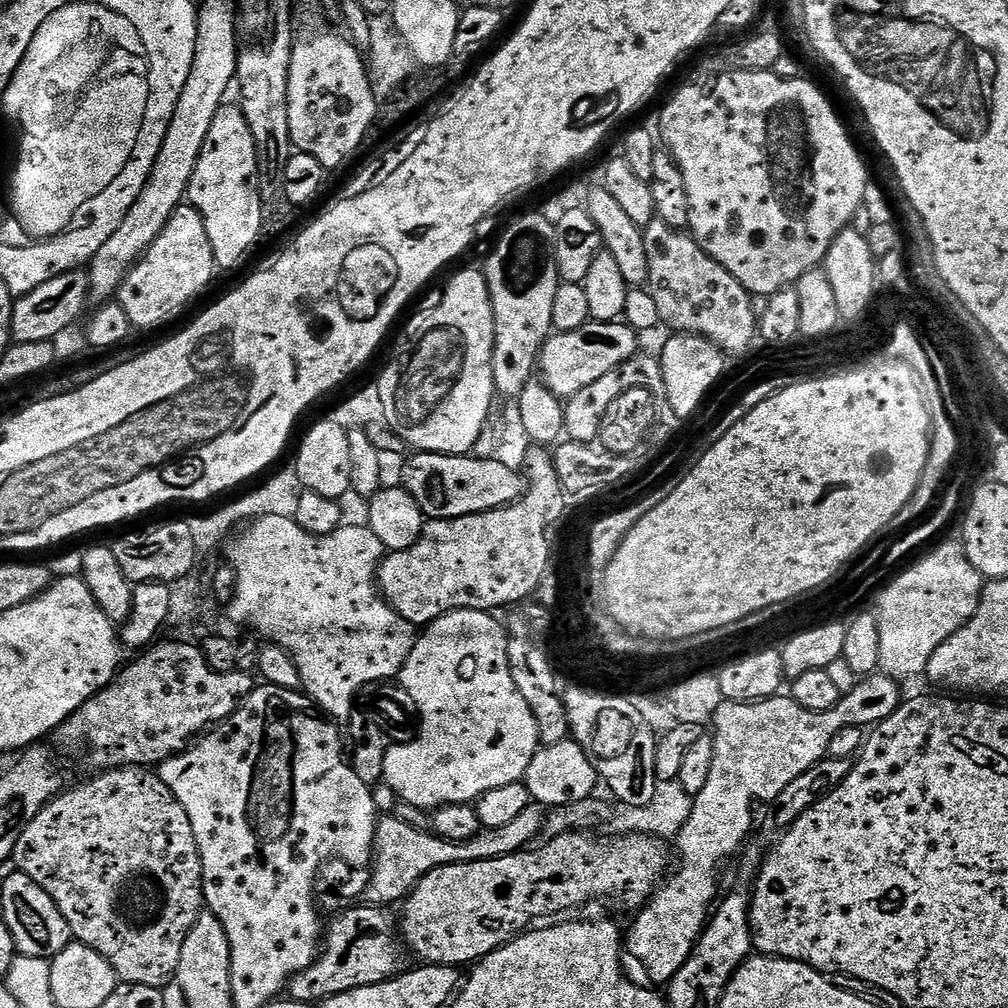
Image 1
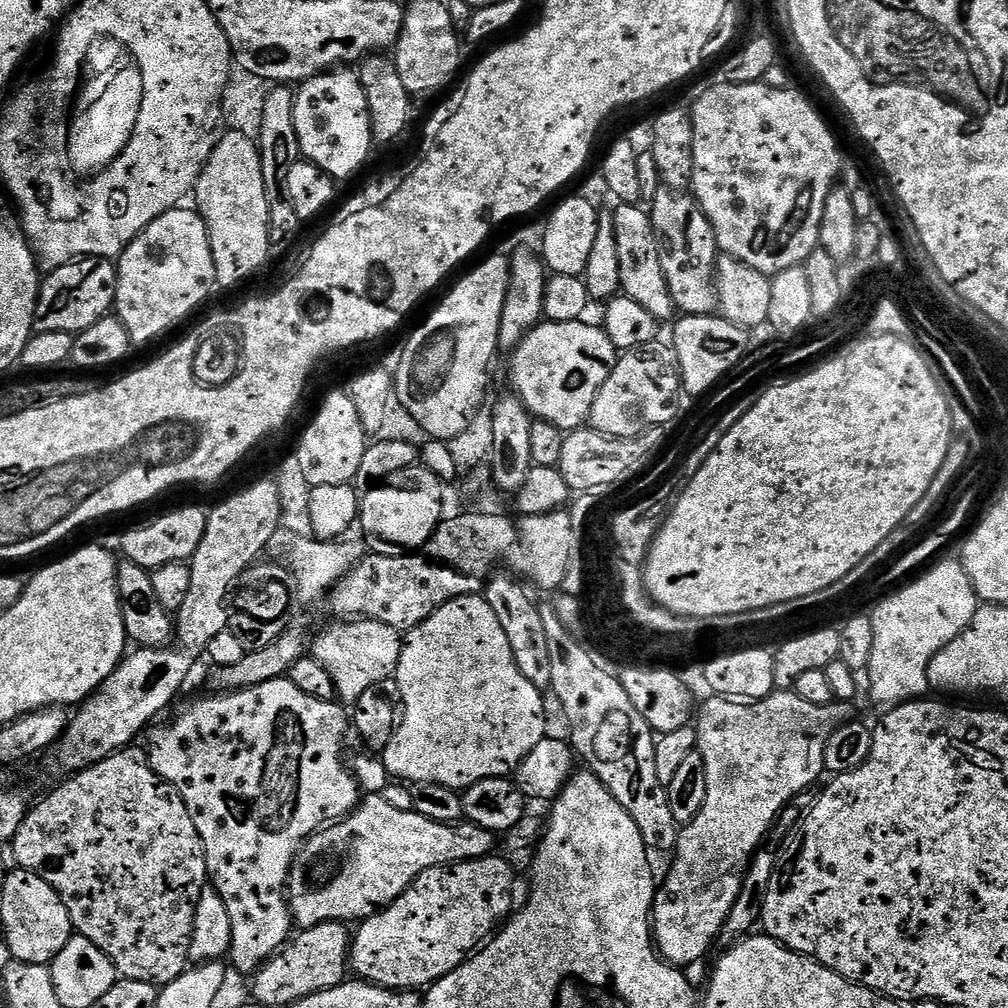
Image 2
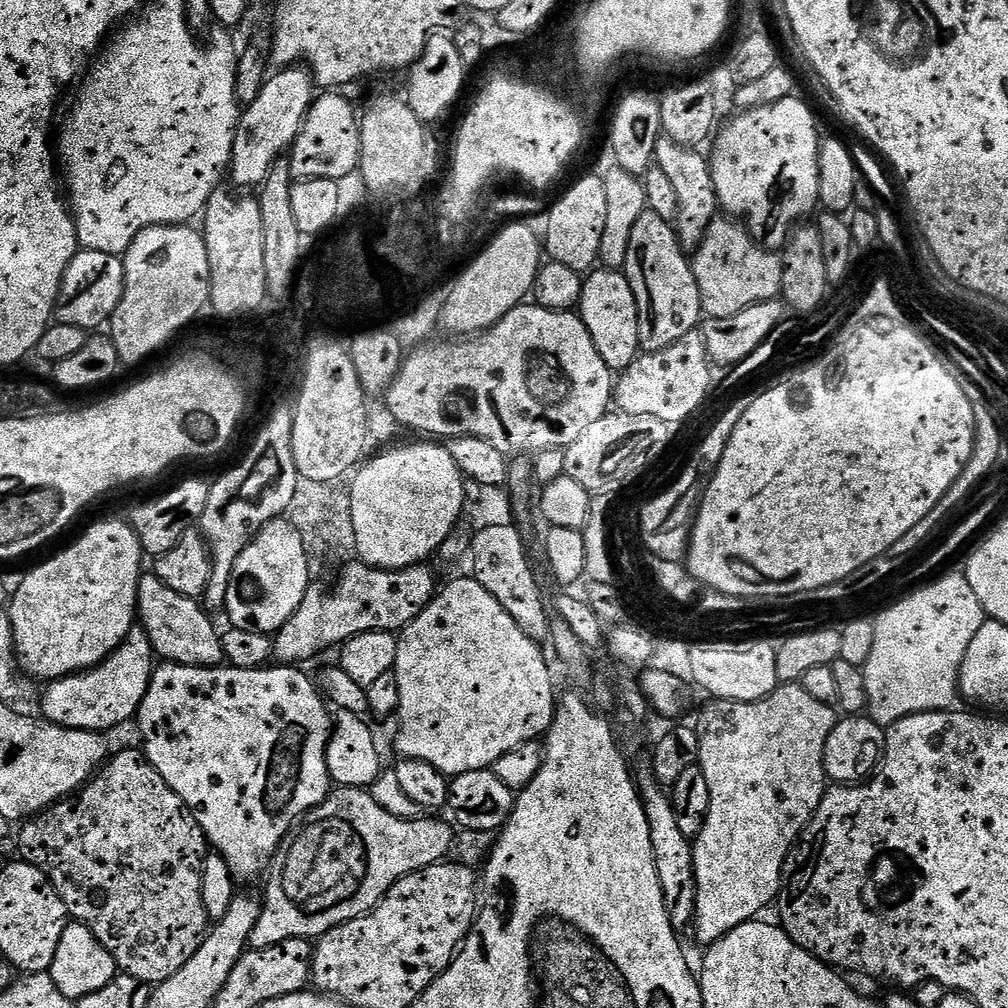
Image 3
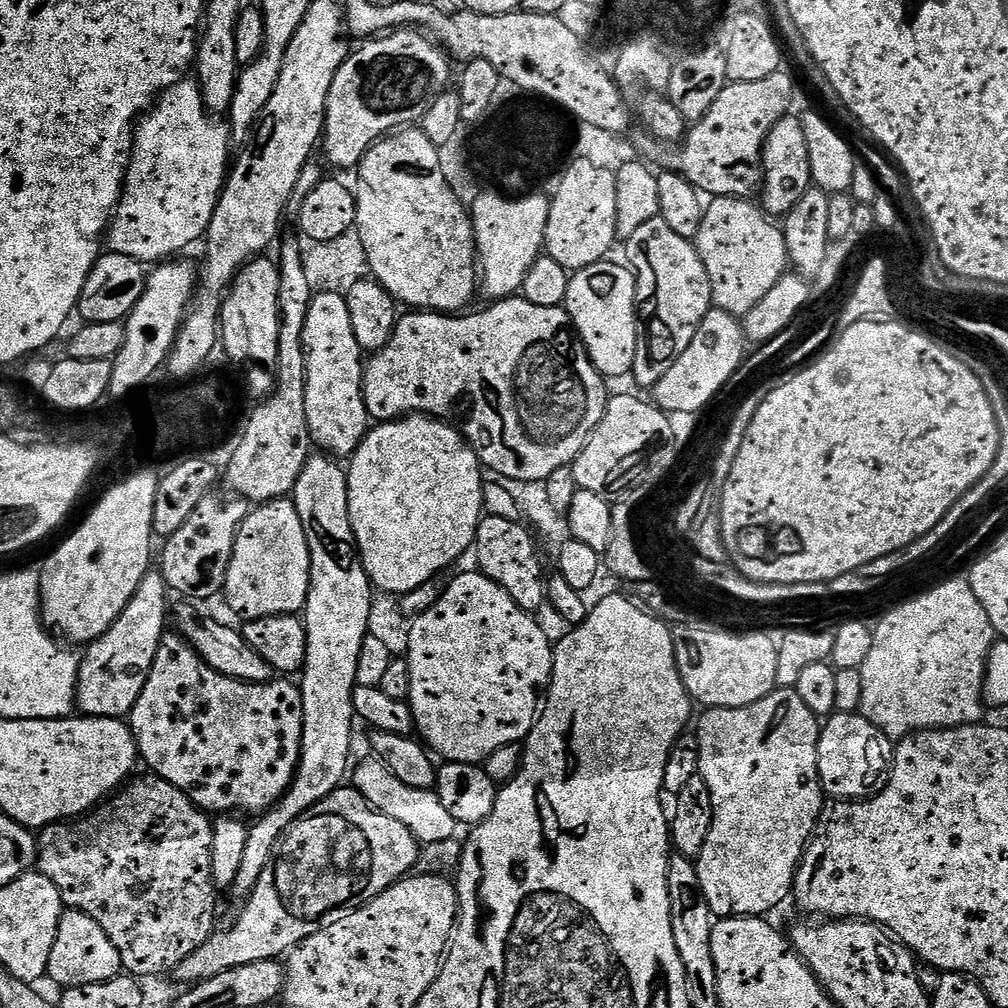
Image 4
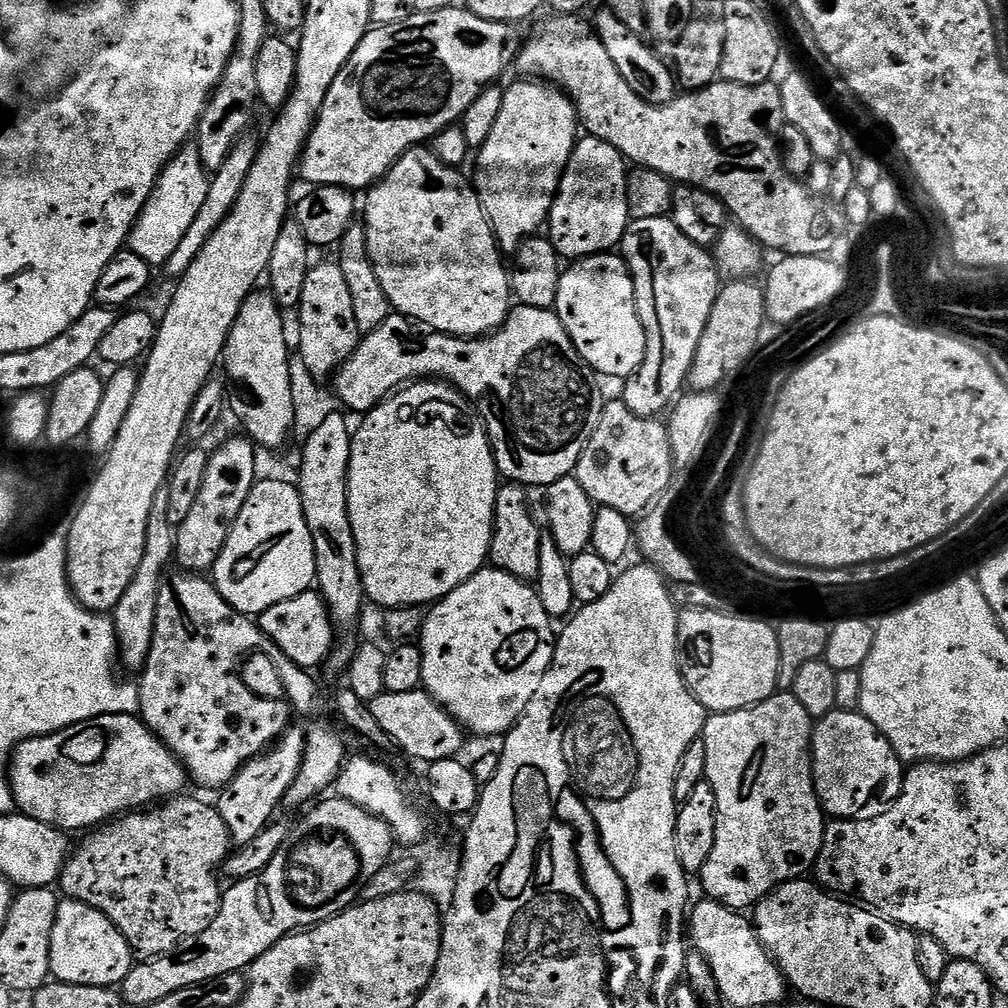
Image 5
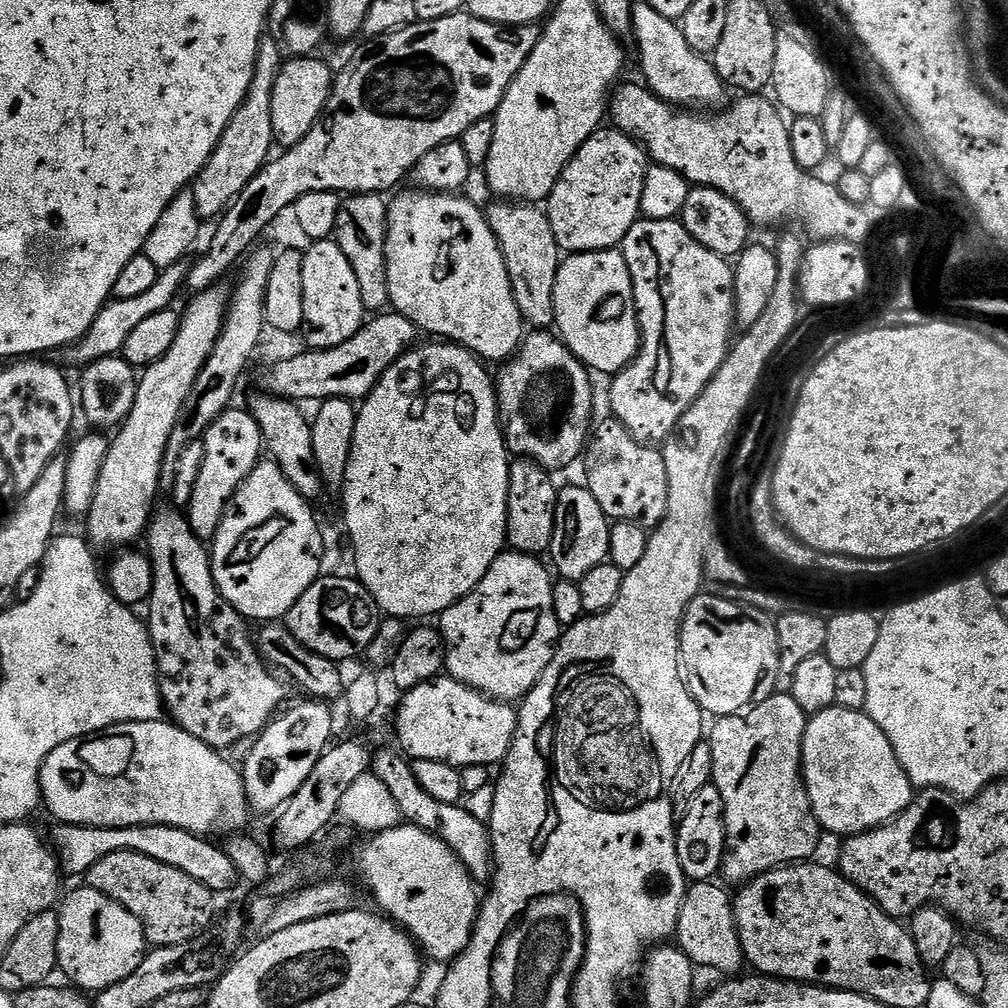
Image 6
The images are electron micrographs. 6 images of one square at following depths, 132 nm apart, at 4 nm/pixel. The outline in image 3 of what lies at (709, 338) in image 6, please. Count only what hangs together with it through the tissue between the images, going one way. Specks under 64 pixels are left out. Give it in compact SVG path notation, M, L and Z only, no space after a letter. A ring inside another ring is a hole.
M651 210L630 230L630 250L626 250L626 262L622 269L634 290L638 306L638 338L644 352L661 352L674 342L697 331L702 320L698 282L695 280L689 253L680 245L676 229Z

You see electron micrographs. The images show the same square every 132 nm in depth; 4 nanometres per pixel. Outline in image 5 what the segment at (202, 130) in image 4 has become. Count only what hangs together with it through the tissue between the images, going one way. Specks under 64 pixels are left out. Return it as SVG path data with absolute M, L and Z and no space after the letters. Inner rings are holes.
M192 146L181 150L165 166L164 172L158 178L151 198L146 202L142 214L132 227L127 247L147 264L167 265L170 254L178 250L178 242L182 242L186 230L190 230L190 222L194 222L198 210L202 210L202 202L206 202L209 179L209 169L205 168L199 151Z

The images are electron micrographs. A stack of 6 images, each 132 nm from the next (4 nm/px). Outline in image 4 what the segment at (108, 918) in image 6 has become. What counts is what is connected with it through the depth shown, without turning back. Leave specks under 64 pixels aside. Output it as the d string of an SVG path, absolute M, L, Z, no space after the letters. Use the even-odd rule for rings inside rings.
M65 910L58 922L58 938L54 938L54 950L50 950L47 979L60 984L61 989L86 986L113 980L121 975L120 955L106 938L106 930L86 914L75 910Z

